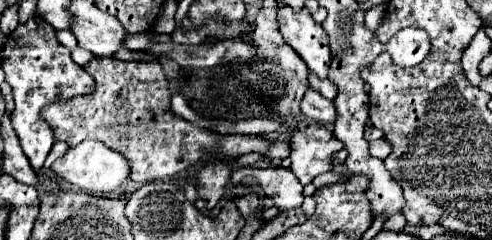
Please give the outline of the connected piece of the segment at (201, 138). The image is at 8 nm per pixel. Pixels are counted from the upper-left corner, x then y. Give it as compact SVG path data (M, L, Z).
M92 58L84 70L94 78L96 90L68 102L48 104L42 118L52 126L54 138L76 146L82 140L100 140L110 150L124 154L130 162L130 178L138 184L166 180L198 160L218 152L226 158L238 158L248 152L264 154L272 160L288 158L288 142L270 142L258 136L216 136L204 128L186 122L170 112L172 92L160 62L122 62L114 58Z

